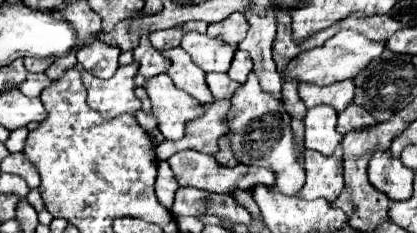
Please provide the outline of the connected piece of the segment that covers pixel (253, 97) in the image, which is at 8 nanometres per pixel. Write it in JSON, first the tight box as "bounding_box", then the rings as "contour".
{"bounding_box":[228,74,304,196],"contour":[[[248,74],[248,80],[234,92],[232,100],[232,108],[228,112],[228,140],[232,144],[232,152],[236,156],[236,160],[240,164],[252,164],[252,166],[264,166],[264,168],[272,168],[272,172],[276,172],[276,184],[270,188],[276,188],[282,194],[294,196],[302,186],[304,186],[304,148],[298,148],[294,144],[294,132],[290,128],[290,116],[284,110],[284,106],[274,100],[270,94],[262,92],[262,88],[258,86],[258,78],[256,74]]]}

